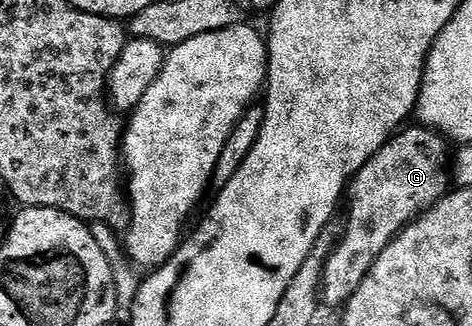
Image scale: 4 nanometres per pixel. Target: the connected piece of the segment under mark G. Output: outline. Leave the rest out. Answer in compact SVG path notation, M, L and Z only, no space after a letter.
M422 126L404 127L391 137L391 141L365 166L357 175L353 177L345 193L345 208L347 204L347 229L343 232L343 237L332 247L331 255L327 258L327 265L323 271L323 286L321 289L321 300L324 305L339 304L346 305L348 298L353 295L361 286L365 274L381 258L385 246L389 246L391 240L395 240L408 228L414 220L423 212L428 212L432 206L447 195L453 184L451 174L451 162L453 159L452 149L448 141L437 132Z

